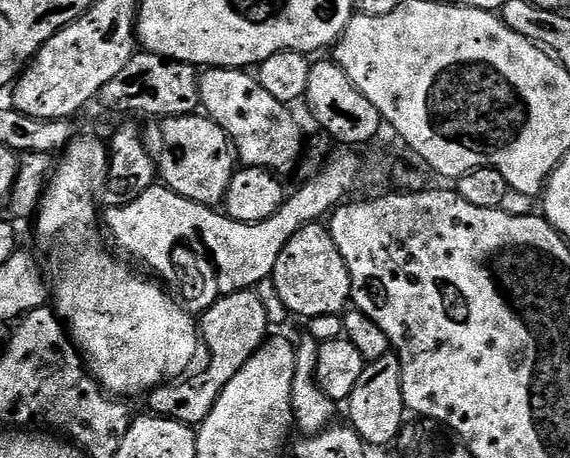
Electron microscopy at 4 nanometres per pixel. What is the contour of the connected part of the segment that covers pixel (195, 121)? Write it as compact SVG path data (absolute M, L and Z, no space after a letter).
M195 112L171 118L154 118L145 123L142 139L156 164L156 174L180 196L202 206L218 208L225 203L228 184L236 169L236 151L230 137L205 113Z

